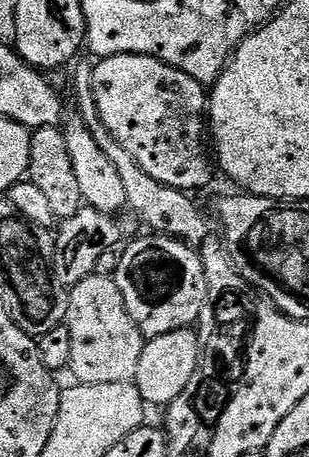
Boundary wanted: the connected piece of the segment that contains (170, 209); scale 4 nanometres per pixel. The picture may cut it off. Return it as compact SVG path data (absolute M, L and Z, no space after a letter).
M91 59L83 60L71 69L72 92L76 95L76 108L80 111L77 112L78 119L86 126L86 130L90 130L90 134L94 134L94 142L98 142L99 148L106 153L106 159L114 165L114 170L126 190L128 208L136 211L135 215L142 224L144 219L144 224L148 227L145 229L151 230L157 236L169 236L178 242L193 246L203 245L204 241L209 239L210 232L199 206L192 201L193 197L187 192L158 182L158 178L150 178L150 174L146 174L146 170L142 170L142 166L138 166L138 162L130 158L128 151L110 134L110 130L106 130L102 114L98 114L98 102L94 98L94 64Z

